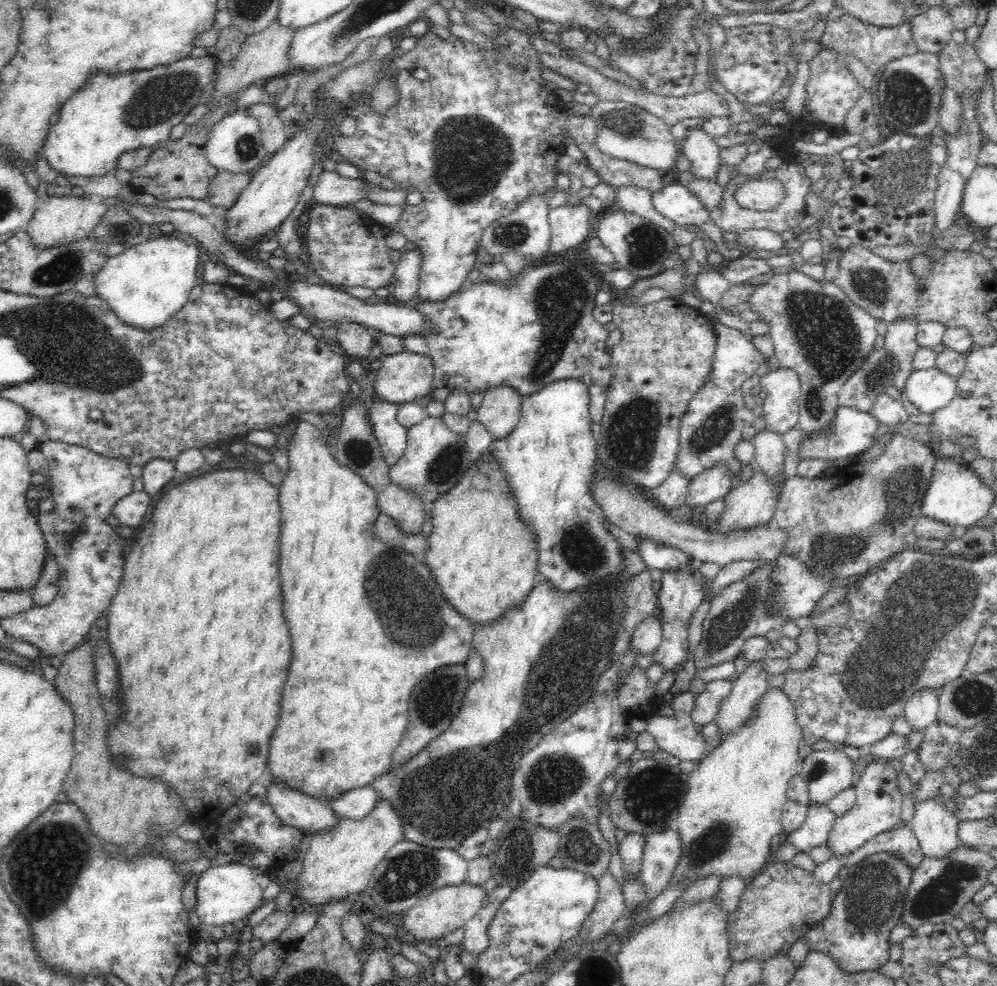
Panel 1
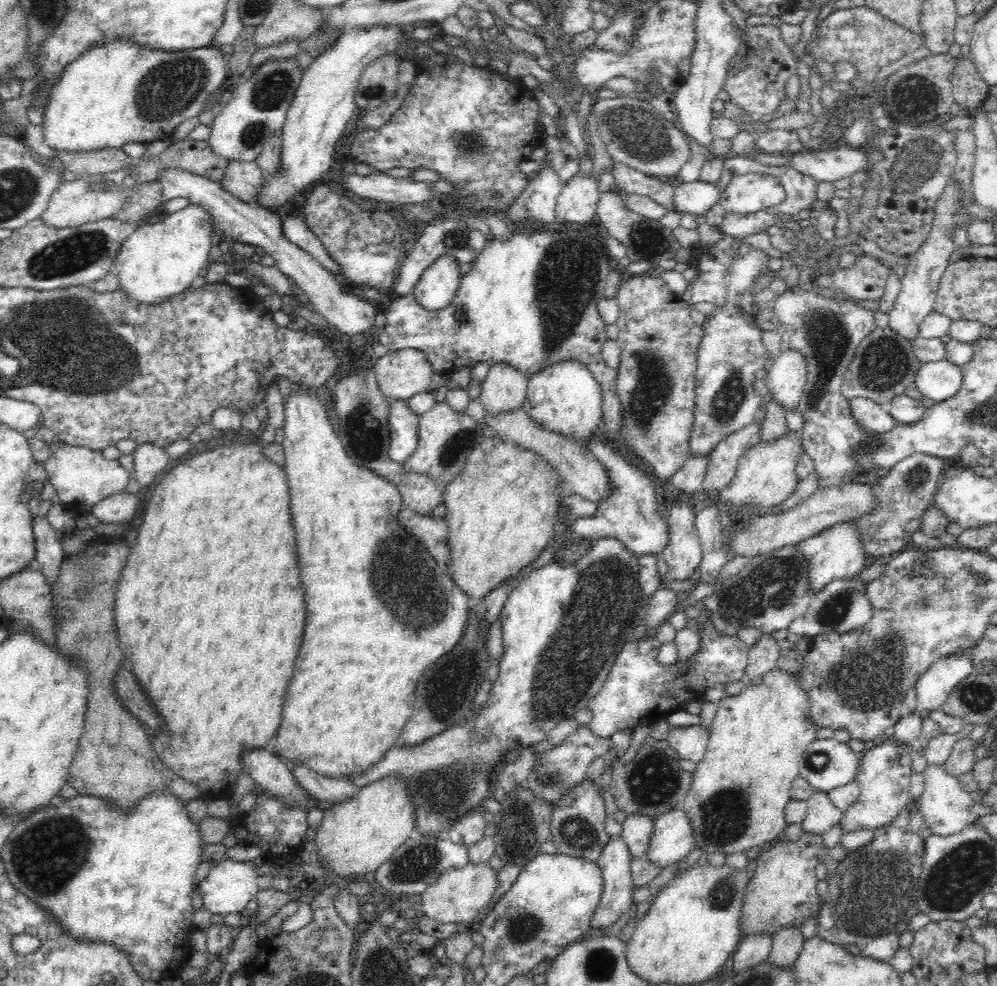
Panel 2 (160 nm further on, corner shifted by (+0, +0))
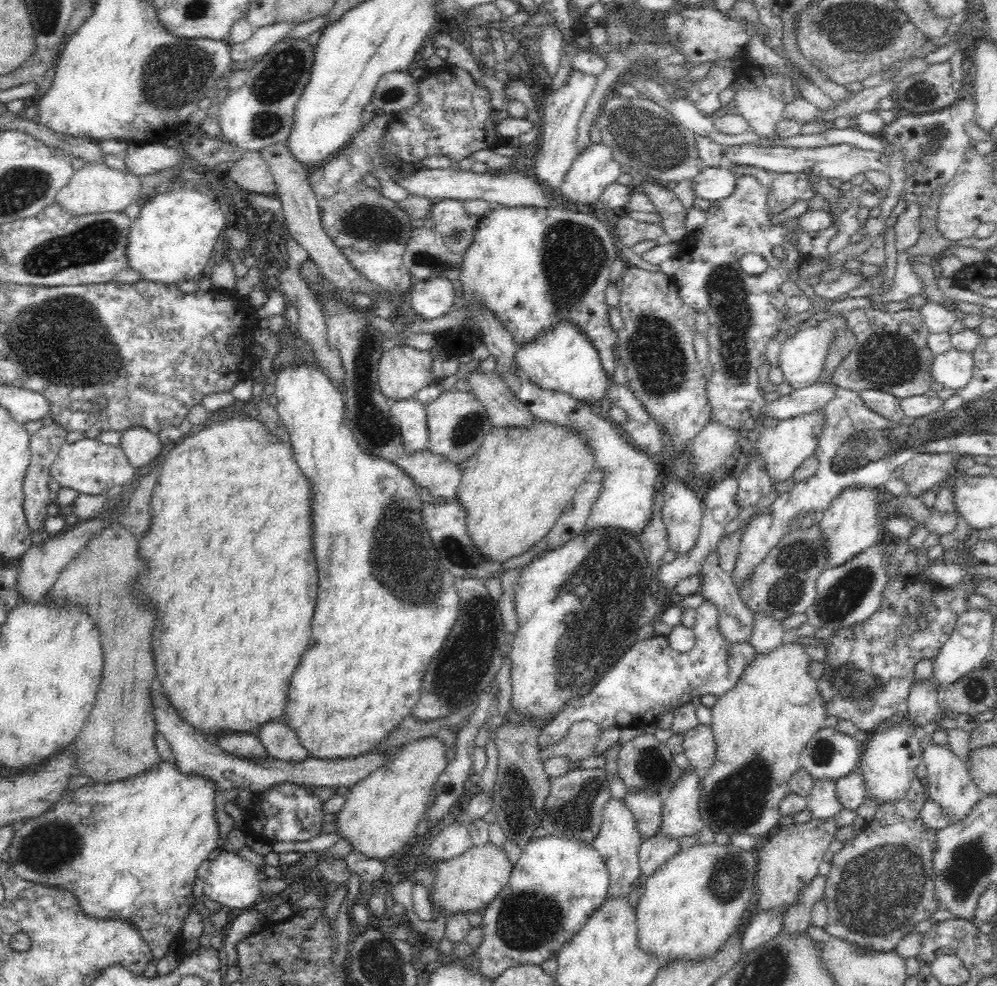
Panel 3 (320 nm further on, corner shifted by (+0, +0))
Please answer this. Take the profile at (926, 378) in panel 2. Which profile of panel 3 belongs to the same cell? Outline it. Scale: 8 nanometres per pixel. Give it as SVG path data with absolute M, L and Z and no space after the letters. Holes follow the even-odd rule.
M950 348L934 357L931 371L936 387L958 390L972 378L973 368L973 353Z

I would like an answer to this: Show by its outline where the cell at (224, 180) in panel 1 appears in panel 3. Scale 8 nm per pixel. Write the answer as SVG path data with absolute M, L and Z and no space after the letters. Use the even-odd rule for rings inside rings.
M260 150L245 151L240 160L226 166L223 172L230 176L241 190L274 195L275 181L269 162Z

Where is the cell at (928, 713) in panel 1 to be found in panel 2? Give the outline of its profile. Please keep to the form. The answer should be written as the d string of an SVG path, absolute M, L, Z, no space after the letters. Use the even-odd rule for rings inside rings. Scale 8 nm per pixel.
M974 645L936 658L926 672L918 677L915 682L917 711L940 709L952 689L974 672L971 661L972 647Z

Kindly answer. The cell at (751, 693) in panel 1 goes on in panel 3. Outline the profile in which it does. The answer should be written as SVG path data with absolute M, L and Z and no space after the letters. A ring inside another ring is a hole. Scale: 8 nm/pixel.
M754 612L752 632L747 646L758 654L770 652L772 648L778 648L783 643L784 631L782 620L765 612Z

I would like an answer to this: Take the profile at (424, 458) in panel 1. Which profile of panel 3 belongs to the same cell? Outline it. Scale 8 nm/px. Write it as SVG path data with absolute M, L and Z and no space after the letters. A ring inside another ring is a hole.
M444 390L440 398L426 405L426 415L429 428L427 449L449 458L452 462L462 463L464 458L470 458L493 428L486 407L471 390Z

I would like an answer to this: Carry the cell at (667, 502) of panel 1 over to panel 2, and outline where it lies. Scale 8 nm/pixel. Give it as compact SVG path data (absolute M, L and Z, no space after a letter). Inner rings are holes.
M690 454L686 462L669 478L669 482L672 482L674 488L684 490L688 494L701 490L708 463L709 454Z

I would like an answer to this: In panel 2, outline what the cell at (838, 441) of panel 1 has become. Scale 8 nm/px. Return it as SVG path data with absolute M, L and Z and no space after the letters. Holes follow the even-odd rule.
M865 397L850 399L850 409L859 424L873 434L891 431L897 425L896 420L888 411L884 411L880 404Z

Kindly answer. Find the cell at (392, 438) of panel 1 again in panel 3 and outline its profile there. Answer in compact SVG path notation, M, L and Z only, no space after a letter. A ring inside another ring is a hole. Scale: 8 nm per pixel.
M411 397L391 403L391 416L401 423L406 452L420 452L429 443L426 405Z

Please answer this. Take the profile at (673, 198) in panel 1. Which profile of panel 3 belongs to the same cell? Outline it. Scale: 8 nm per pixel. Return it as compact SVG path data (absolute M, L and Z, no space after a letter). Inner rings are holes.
M708 166L693 178L693 188L697 196L714 202L728 198L734 192L736 181L730 166Z

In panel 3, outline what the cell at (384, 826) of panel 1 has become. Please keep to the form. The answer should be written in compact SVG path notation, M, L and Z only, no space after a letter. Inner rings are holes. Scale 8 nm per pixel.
M433 735L401 745L400 750L391 756L389 762L352 786L346 794L346 804L338 812L336 824L338 824L338 832L342 834L342 838L347 838L351 842L353 850L378 860L386 860L404 851L414 840L416 827L428 810L429 798L435 788L435 782L446 770L447 749L443 742Z

